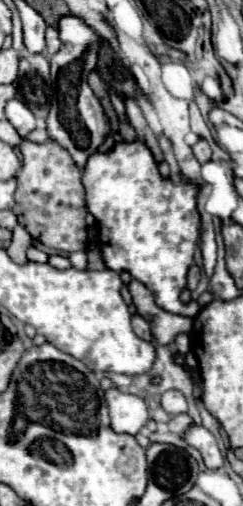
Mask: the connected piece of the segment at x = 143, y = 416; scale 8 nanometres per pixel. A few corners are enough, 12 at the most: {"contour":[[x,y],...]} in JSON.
{"contour":[[105,392],[111,428],[117,434],[139,434],[149,422],[141,398]]}

